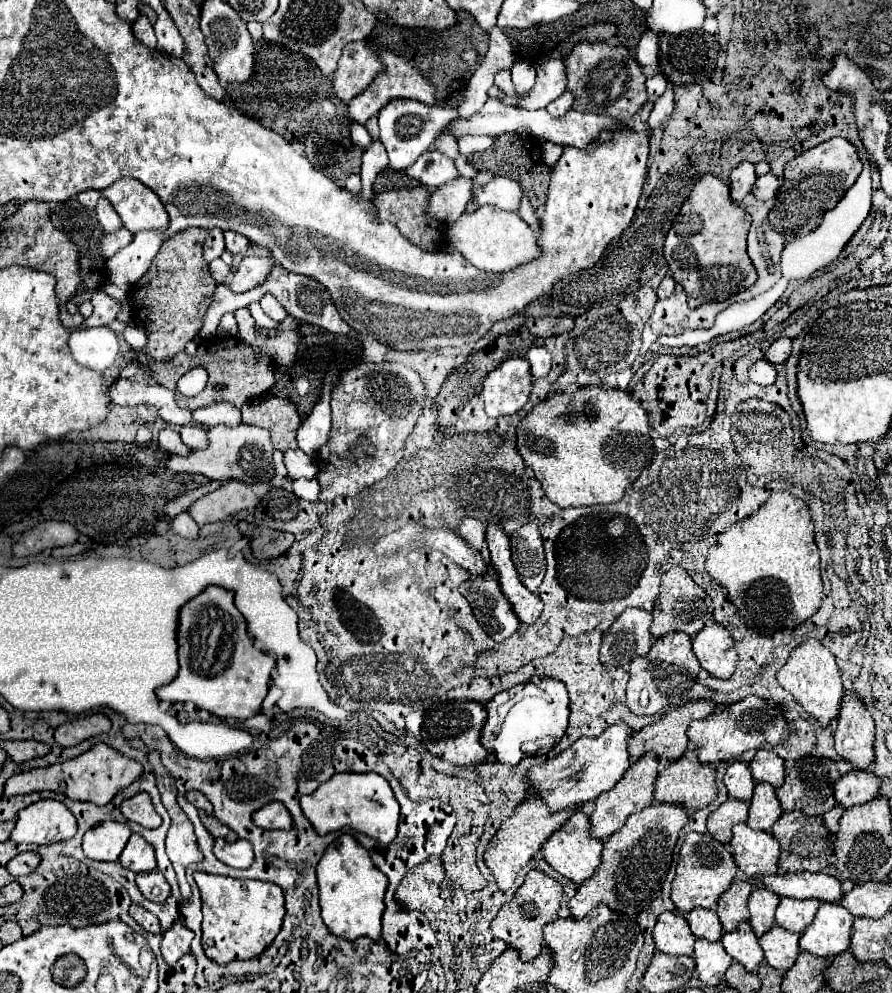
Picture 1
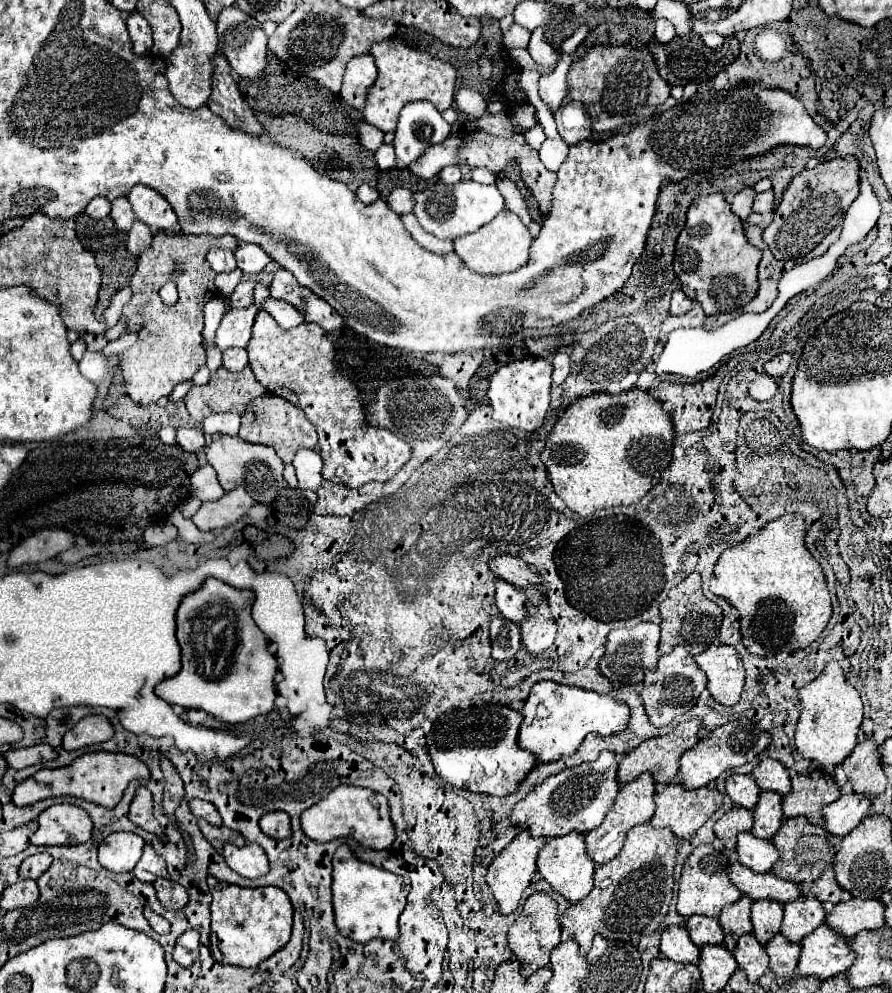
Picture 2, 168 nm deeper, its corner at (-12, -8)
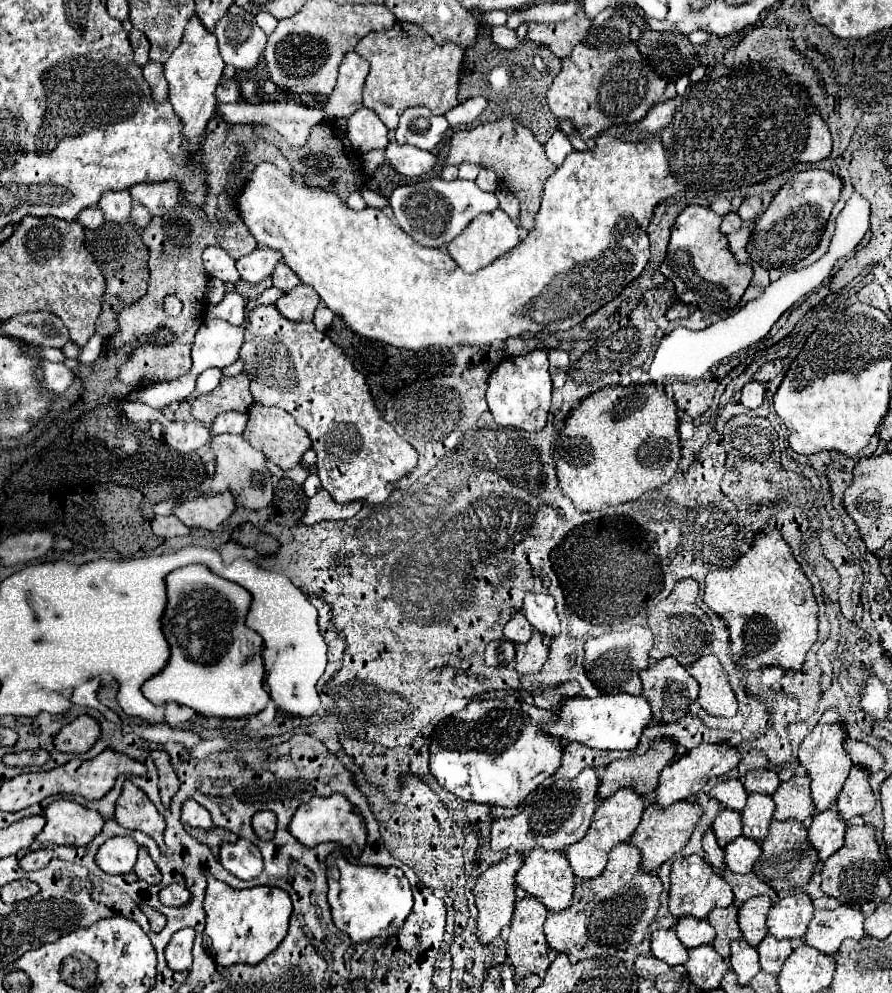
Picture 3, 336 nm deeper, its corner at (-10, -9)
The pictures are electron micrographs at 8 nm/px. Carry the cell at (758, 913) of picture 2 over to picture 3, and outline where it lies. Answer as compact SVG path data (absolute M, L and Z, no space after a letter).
M765 895L751 897L739 907L737 923L739 923L741 935L753 947L757 947L763 941L763 937L767 935L767 913L769 913L769 909L771 909L771 899Z

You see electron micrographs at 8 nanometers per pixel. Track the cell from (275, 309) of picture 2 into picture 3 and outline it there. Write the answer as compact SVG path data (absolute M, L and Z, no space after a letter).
M299 283L295 289L287 291L275 303L281 315L287 317L289 321L313 321L313 313L317 305L319 305L319 295L305 283Z

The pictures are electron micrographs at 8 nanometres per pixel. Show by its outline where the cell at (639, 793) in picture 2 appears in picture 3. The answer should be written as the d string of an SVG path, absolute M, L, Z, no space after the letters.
M629 787L619 789L611 797L603 799L595 809L595 817L591 819L591 829L587 829L583 841L577 841L575 845L565 849L565 857L567 857L575 877L579 877L579 879L599 877L599 873L607 865L609 851L617 843L623 843L623 841L627 841L631 837L631 833L637 829L637 825L641 821L641 813L643 813L643 799L641 799L641 795L637 795Z

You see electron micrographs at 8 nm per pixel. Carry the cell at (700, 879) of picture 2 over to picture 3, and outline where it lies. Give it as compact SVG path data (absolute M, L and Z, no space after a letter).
M689 855L683 859L675 859L671 865L671 889L669 889L669 911L673 917L683 917L683 915L693 915L697 919L707 919L709 911L715 907L729 907L733 903L733 891L723 877L715 875L711 865L699 857L699 855Z

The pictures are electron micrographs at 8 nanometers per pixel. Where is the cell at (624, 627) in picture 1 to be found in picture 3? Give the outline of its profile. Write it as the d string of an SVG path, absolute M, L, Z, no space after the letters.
M631 627L623 633L607 633L585 641L583 669L591 683L601 693L629 693L641 695L639 671L649 667L649 649L653 645L653 633L649 627Z

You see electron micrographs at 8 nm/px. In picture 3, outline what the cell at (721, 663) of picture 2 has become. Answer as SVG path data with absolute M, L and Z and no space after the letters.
M707 655L697 659L689 667L689 675L701 685L699 705L713 717L733 717L737 713L735 693L729 685L729 677L717 657Z

